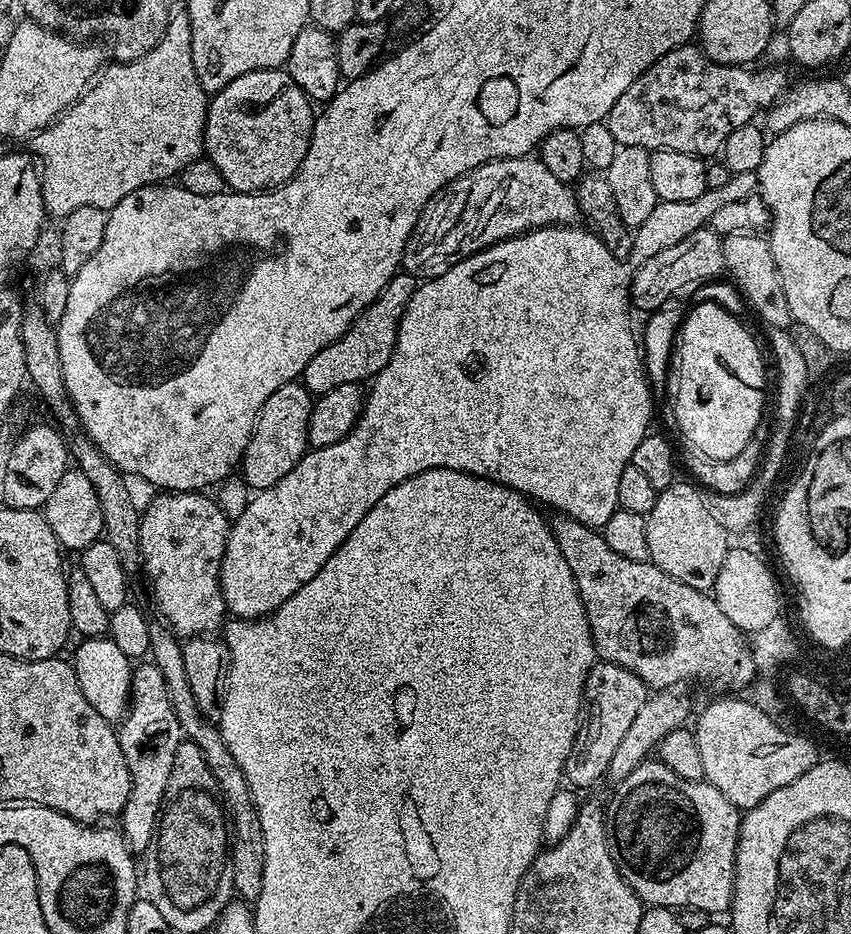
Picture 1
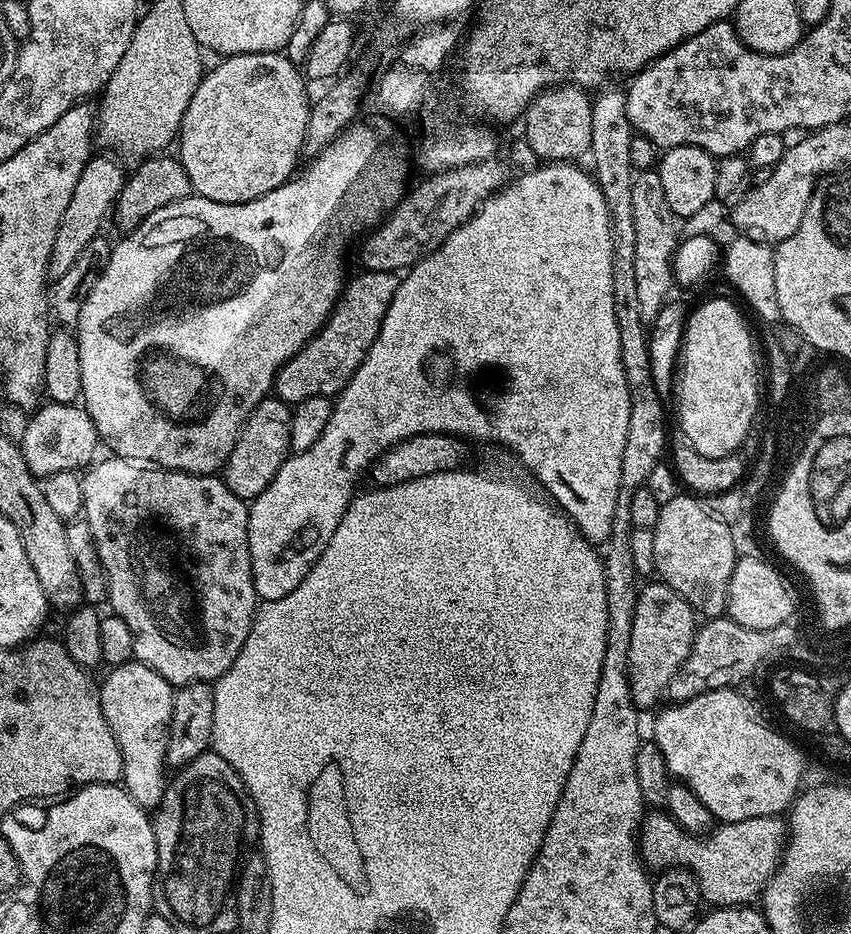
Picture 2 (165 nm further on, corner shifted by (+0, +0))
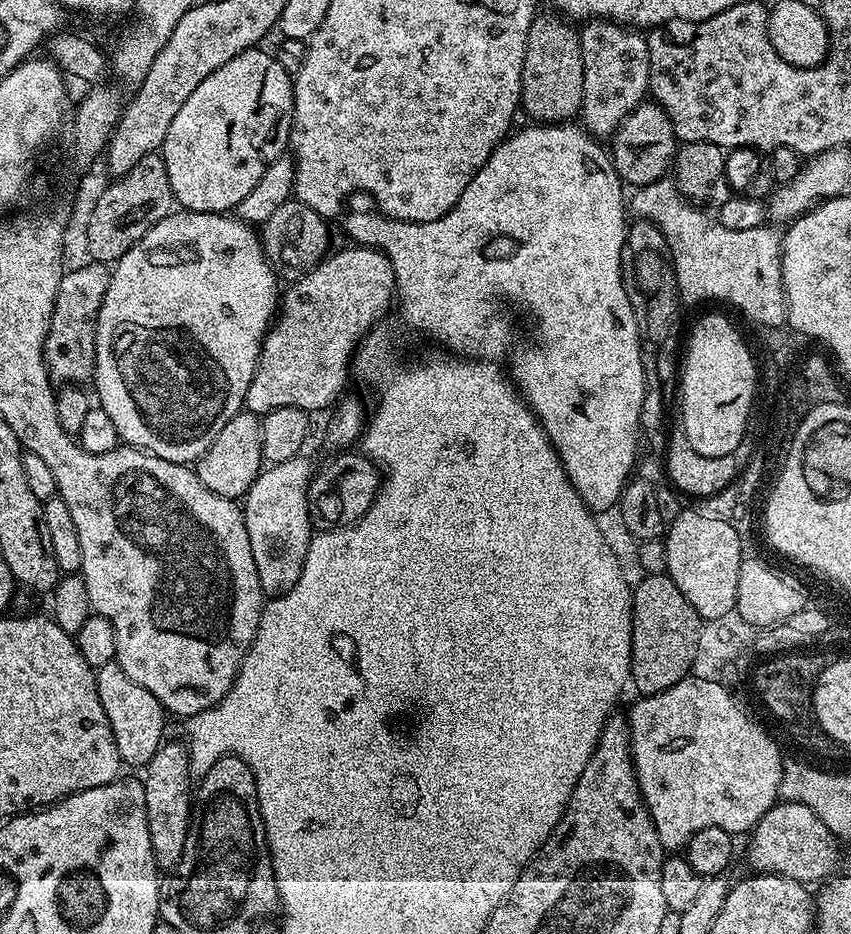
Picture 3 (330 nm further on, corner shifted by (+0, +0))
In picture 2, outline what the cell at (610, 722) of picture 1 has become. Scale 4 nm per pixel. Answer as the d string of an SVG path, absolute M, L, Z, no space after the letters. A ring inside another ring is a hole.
M655 583L645 588L643 585L637 591L636 613L630 630L628 681L632 700L640 710L655 709L661 703L659 700L665 699L670 680L686 662L698 629L698 616L694 609L669 584Z

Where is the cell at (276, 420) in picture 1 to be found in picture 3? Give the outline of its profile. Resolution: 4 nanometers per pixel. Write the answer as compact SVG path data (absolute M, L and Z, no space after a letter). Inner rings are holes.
M242 410L218 430L218 438L210 442L210 446L195 461L194 471L206 486L206 490L214 490L214 494L222 494L222 498L239 501L248 495L250 486L261 474L262 465L265 463L262 454L262 430L260 429L261 417L247 410Z

